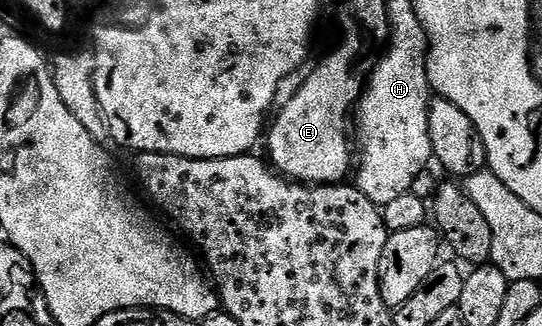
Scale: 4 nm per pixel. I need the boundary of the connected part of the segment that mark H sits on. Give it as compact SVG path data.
M394 45L390 49L390 54L386 58L379 60L375 64L374 72L368 78L368 88L363 92L362 97L358 100L356 106L356 129L358 125L358 137L356 133L356 145L362 148L362 154L359 152L356 157L356 177L358 173L358 181L356 187L364 195L368 195L368 199L372 199L372 203L379 207L392 203L395 199L400 199L400 195L411 192L415 188L414 180L421 175L426 169L426 164L431 164L434 152L432 151L432 139L428 135L428 111L432 100L432 90L430 88L430 80L426 74L426 55L425 52L413 53L410 49L405 49L402 45Z

